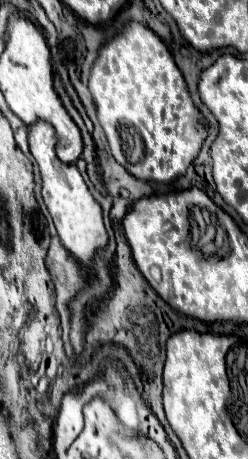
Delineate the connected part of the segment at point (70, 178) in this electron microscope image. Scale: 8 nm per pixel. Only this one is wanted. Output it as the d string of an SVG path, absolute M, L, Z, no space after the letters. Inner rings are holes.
M36 120L30 126L28 132L28 144L30 144L30 152L38 162L40 174L42 174L42 198L48 206L48 212L54 220L54 226L58 230L60 242L64 244L64 248L82 264L90 266L92 264L92 256L98 248L104 248L108 242L108 234L102 222L102 208L100 204L94 200L94 196L90 194L82 174L78 172L76 164L64 164L60 162L60 158L54 152L56 146L56 134L54 128L44 122L44 120Z

